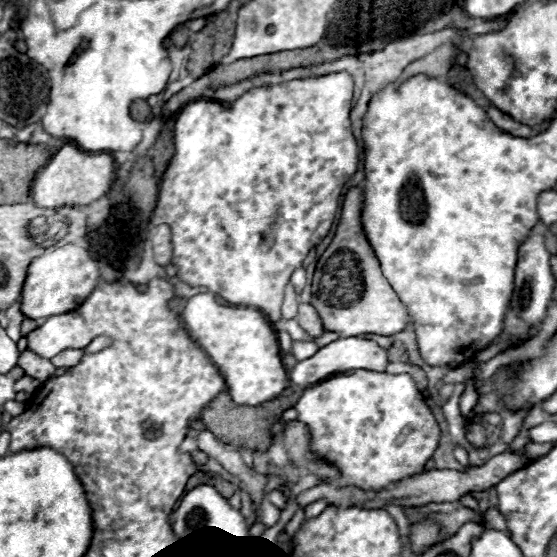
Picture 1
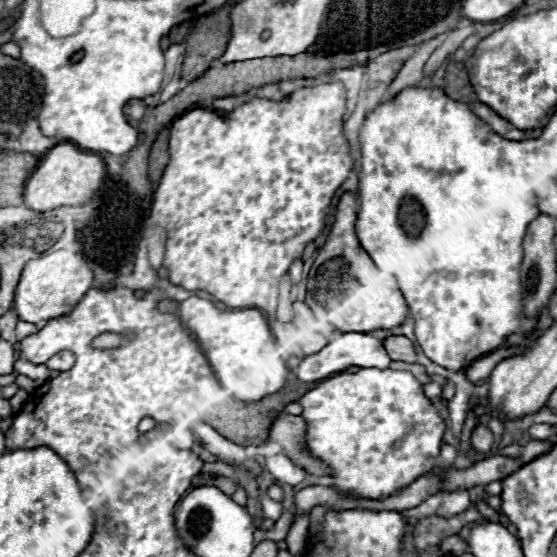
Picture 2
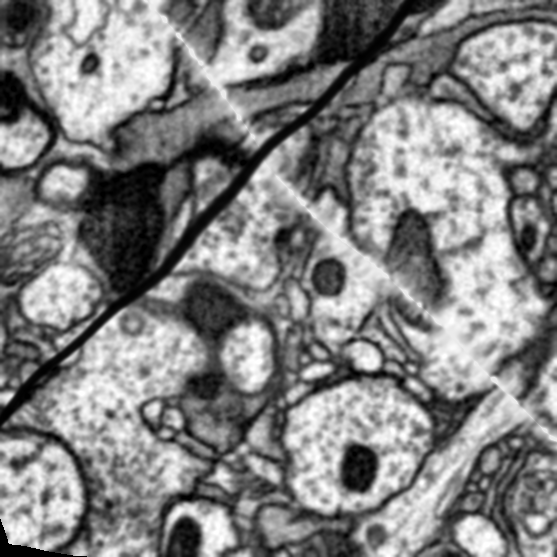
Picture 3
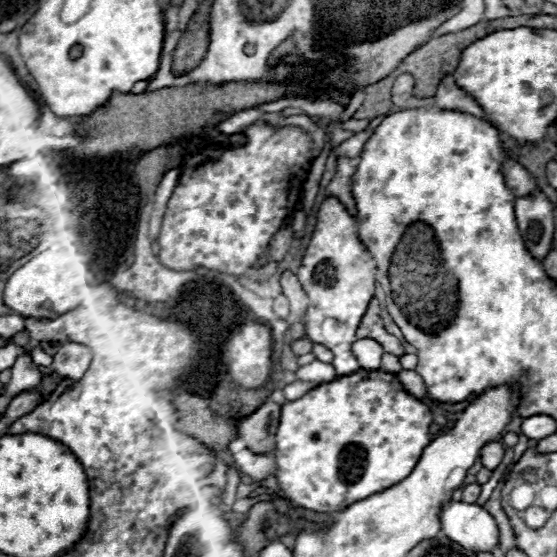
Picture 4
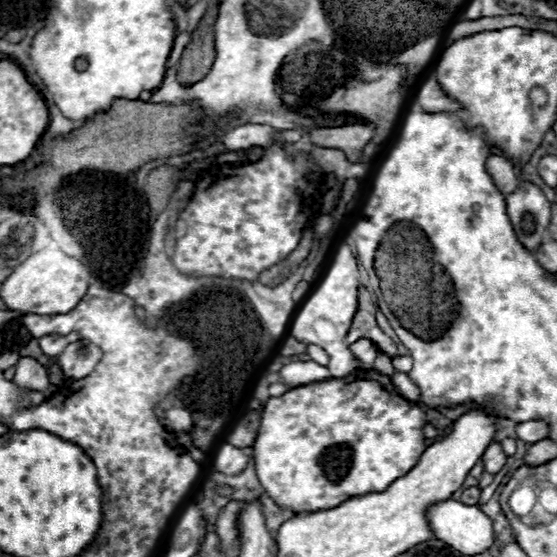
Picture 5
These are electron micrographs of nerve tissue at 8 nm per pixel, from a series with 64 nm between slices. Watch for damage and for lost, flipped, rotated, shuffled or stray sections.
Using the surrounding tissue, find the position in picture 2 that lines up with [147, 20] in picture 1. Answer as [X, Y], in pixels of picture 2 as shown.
[143, 23]

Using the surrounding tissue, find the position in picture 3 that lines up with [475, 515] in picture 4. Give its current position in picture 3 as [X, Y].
[478, 521]

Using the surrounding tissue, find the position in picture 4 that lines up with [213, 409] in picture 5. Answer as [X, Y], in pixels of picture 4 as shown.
[192, 393]

